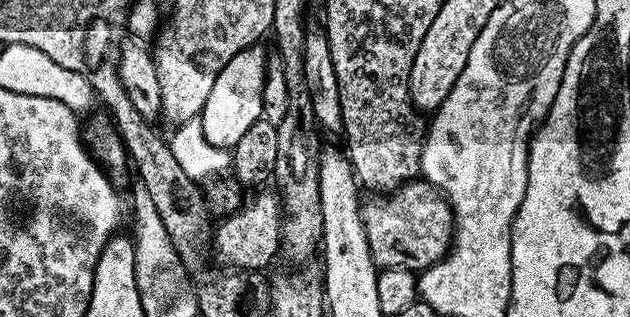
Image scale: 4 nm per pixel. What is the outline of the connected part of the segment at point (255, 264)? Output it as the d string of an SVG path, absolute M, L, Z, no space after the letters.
M261 189L257 192L258 195L250 201L246 207L238 209L234 215L229 215L221 224L216 224L215 230L211 235L211 247L217 255L222 259L222 264L228 265L230 268L236 269L242 273L261 273L264 272L264 267L274 258L278 258L281 250L281 220L283 218L281 214L281 196L276 190L263 191L267 189Z

